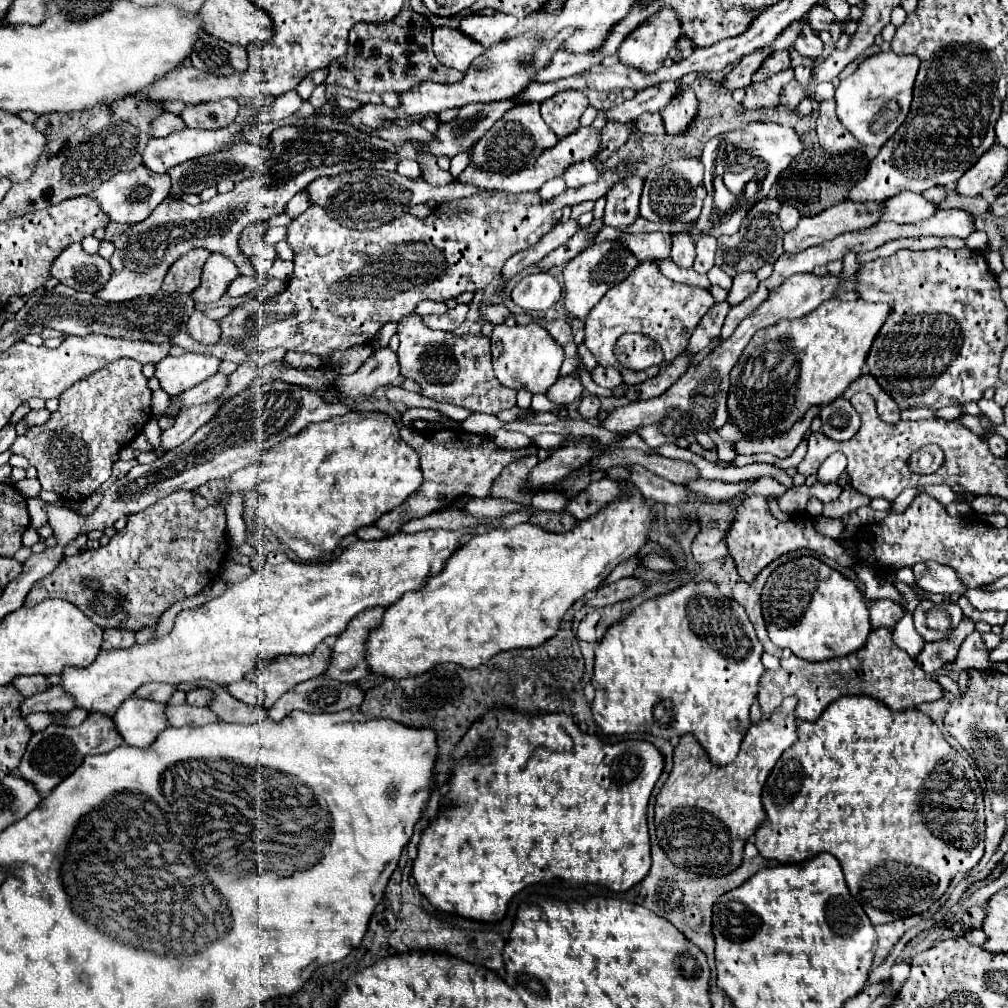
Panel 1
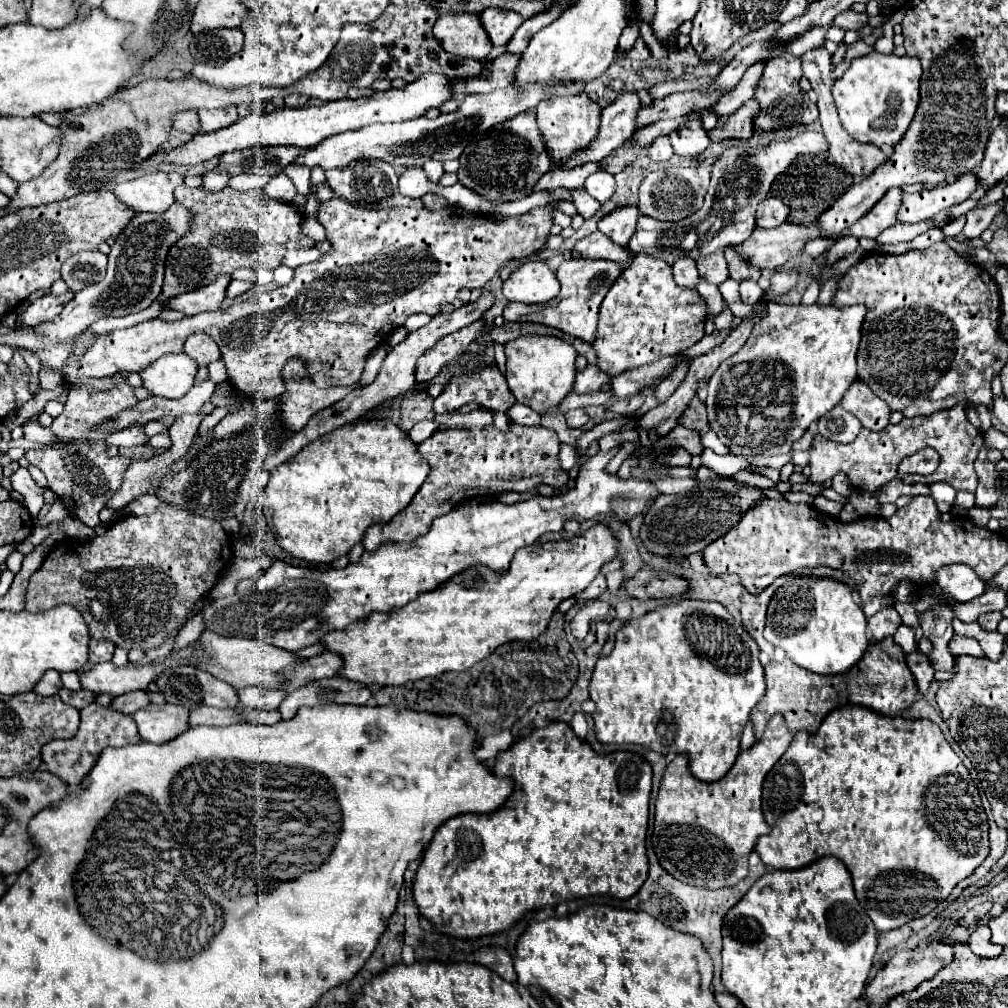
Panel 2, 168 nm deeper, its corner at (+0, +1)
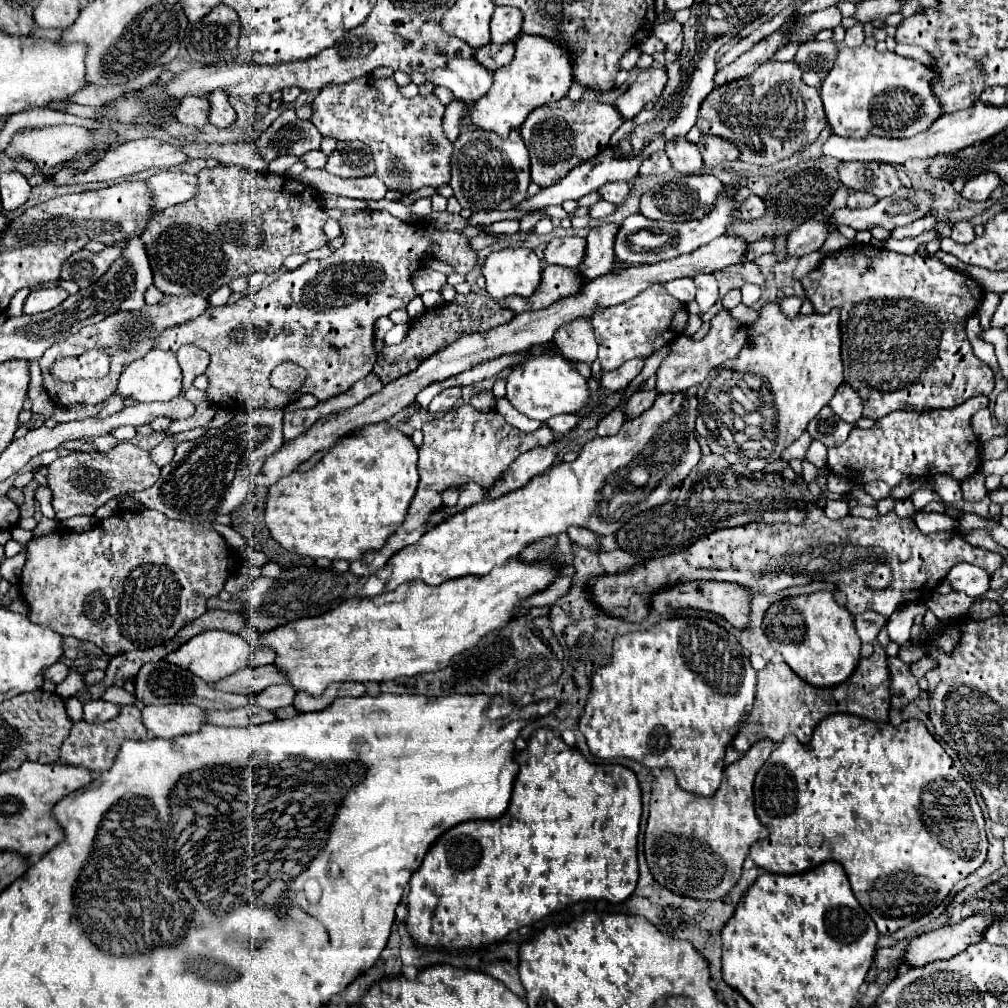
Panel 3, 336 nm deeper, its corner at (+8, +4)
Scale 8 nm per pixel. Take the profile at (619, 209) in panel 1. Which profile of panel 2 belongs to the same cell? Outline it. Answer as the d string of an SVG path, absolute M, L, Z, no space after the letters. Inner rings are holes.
M628 205L628 207L620 207L616 211L612 211L610 215L602 217L602 221L598 223L598 229L610 237L616 245L626 247L634 229L636 229L636 221L640 217L638 207Z

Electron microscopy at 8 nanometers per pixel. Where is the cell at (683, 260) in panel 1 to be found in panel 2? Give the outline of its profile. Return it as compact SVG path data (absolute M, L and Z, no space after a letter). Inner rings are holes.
M690 257L676 259L676 263L672 265L672 271L674 271L674 281L680 287L696 287L696 283L700 279L698 269L696 269L696 261Z

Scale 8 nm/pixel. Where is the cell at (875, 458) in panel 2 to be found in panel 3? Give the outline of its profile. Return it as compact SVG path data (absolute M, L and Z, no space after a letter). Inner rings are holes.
M974 396L948 410L890 412L866 430L854 426L844 444L828 450L828 468L856 484L882 480L888 486L896 486L908 476L932 478L936 474L946 474L964 482L976 474L980 466L978 442L972 438L972 432L966 430L972 430L970 418L978 408L982 408L982 404L988 404L988 396Z

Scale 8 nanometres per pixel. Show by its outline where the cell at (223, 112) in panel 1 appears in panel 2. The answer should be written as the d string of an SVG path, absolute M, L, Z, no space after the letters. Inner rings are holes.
M224 107L224 109L200 109L200 131L202 133L210 133L210 131L218 131L224 129L228 125L232 125L238 119L238 111L236 107Z

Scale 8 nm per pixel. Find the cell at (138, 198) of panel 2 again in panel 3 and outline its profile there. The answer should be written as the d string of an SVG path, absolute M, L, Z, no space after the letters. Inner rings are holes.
M164 170L146 180L152 194L152 210L160 212L168 206L190 200L196 194L196 176Z

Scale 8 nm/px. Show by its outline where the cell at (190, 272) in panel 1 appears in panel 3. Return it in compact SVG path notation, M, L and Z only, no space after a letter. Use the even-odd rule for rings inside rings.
M216 166L204 168L198 174L198 194L194 198L152 214L142 240L154 272L154 286L162 294L210 296L216 288L230 284L230 280L238 276L252 272L272 274L282 266L286 256L322 248L328 240L322 230L326 220L328 216L318 206L314 190L306 184L270 172L252 172L240 166Z

